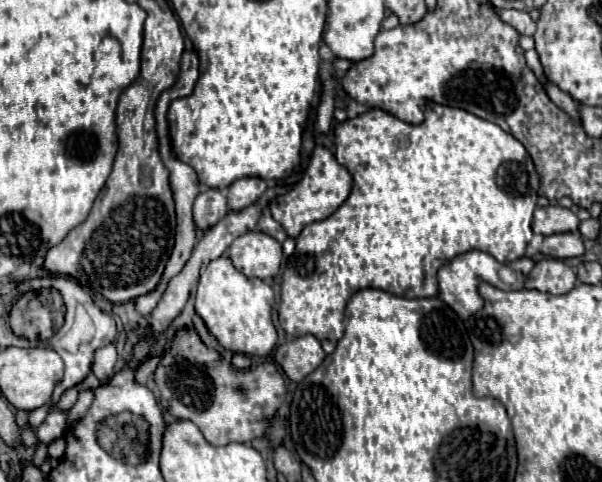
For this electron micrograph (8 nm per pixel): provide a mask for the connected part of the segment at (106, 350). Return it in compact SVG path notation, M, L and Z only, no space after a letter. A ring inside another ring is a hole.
M110 343L110 345L106 345L106 347L96 349L96 351L94 351L92 373L94 373L102 383L104 383L104 381L108 381L108 379L114 375L116 359L118 359L118 353L116 353L114 343Z

